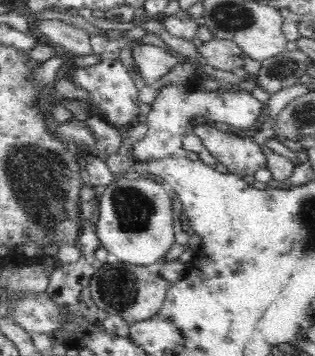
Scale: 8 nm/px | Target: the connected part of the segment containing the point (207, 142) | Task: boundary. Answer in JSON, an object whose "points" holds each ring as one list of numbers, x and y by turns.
{"points":[[192,124,192,130,218,163,228,168,229,173,241,174,243,178,267,168,266,156,253,137,245,139,208,124]]}

